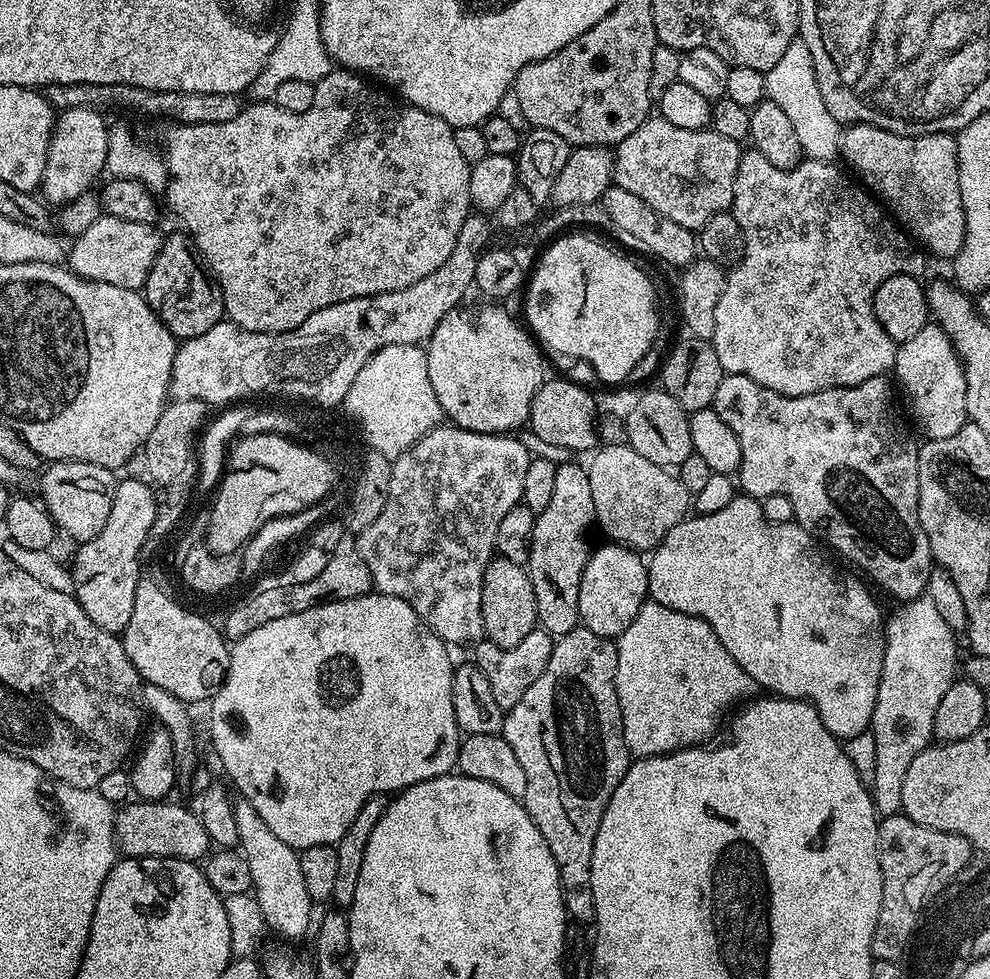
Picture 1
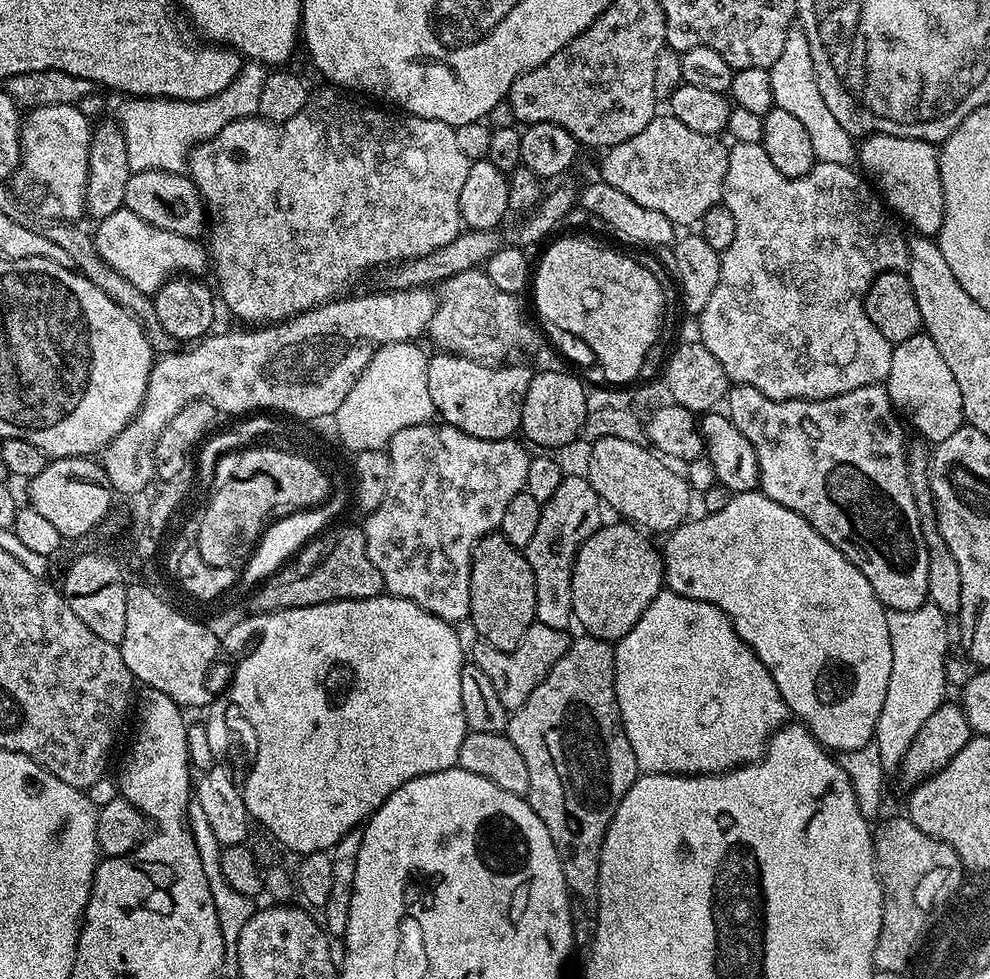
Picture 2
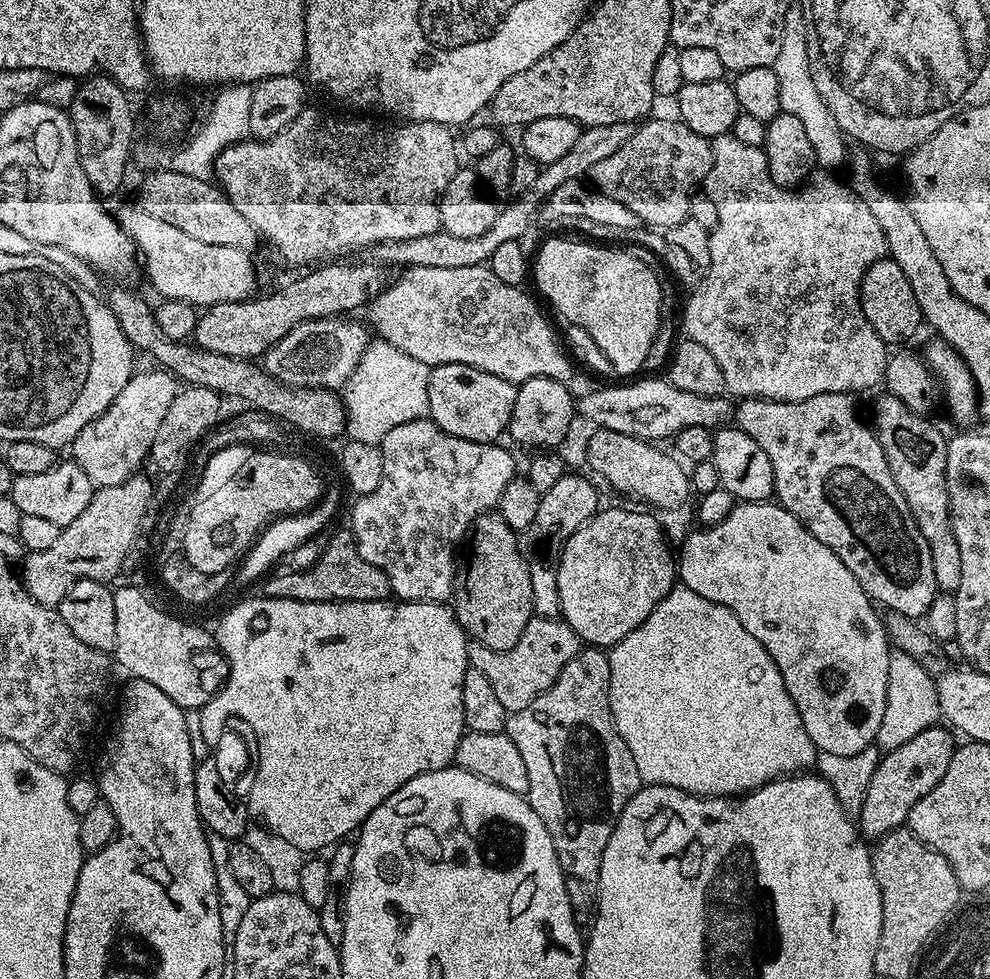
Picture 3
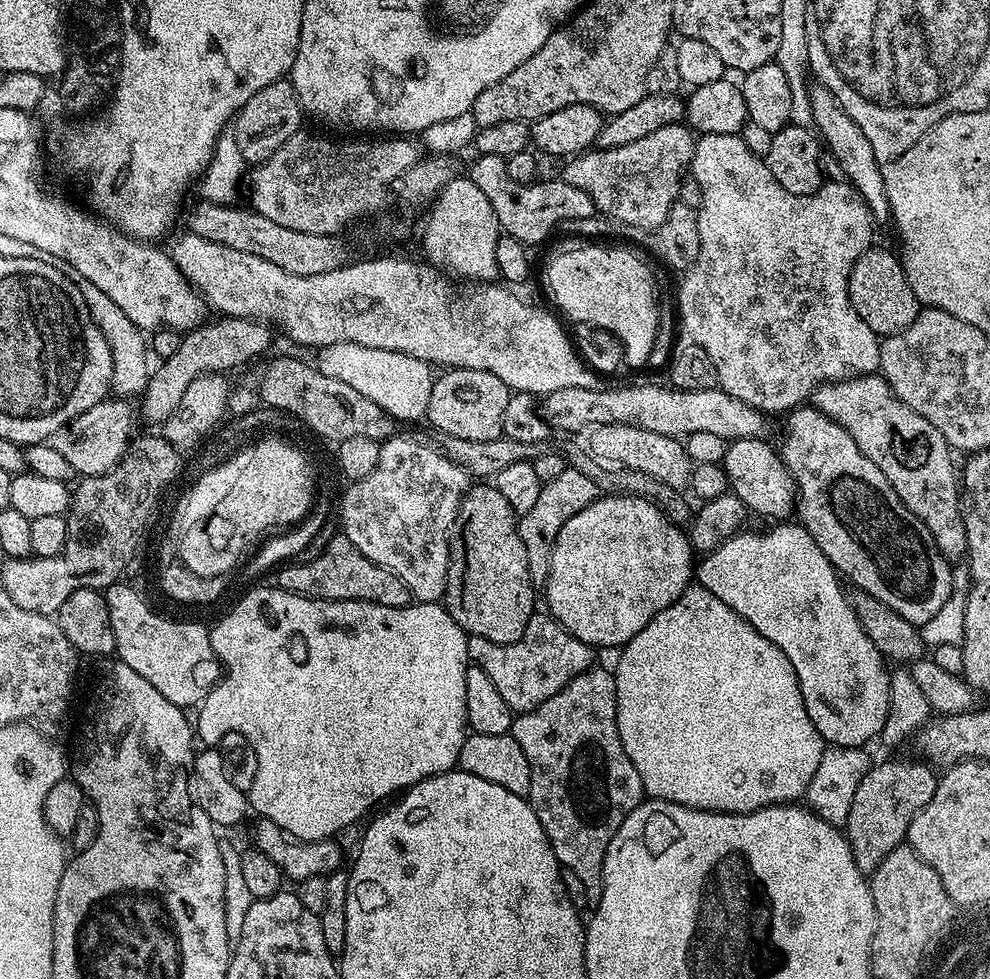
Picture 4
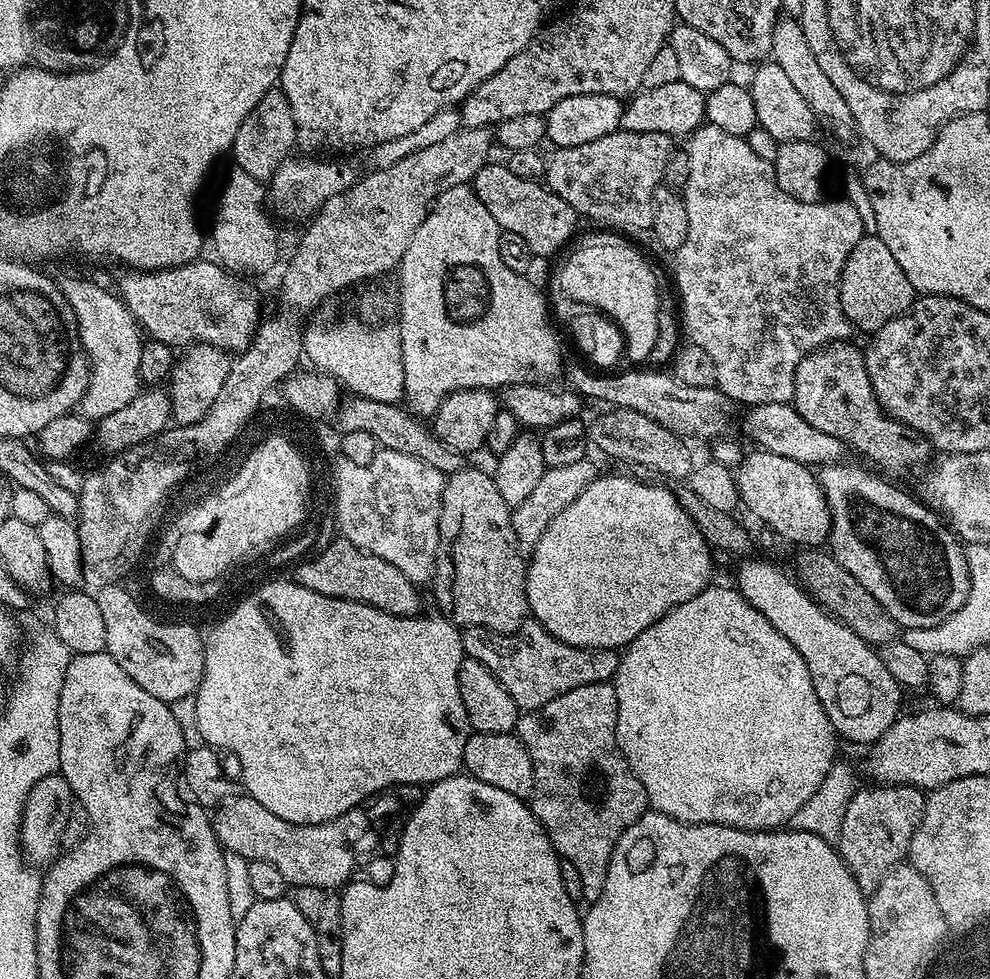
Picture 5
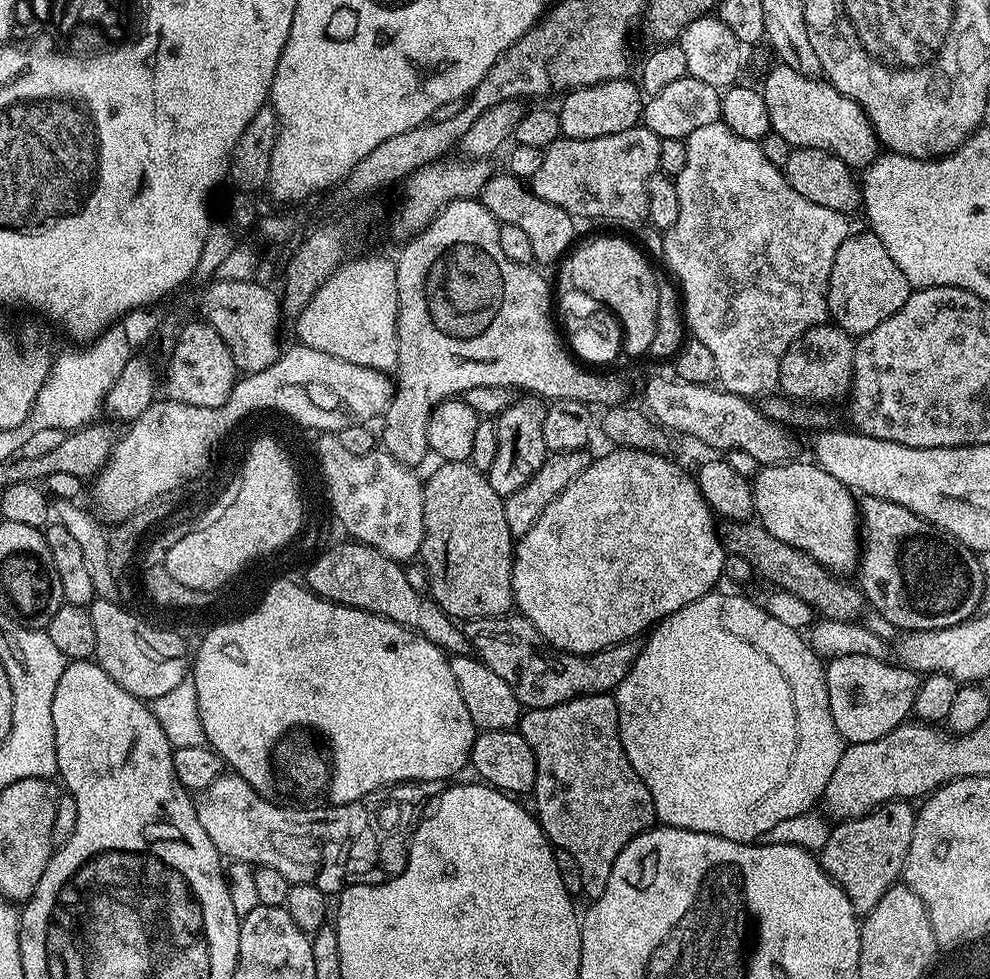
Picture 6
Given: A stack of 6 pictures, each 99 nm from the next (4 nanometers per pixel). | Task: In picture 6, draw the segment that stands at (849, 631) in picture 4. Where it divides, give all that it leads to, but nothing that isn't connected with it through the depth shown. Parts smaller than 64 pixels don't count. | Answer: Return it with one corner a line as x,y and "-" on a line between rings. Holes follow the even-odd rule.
865,656
831,657
824,670
824,681
830,694
834,726
838,726
840,737
848,744
874,742
874,738
882,738
882,734
890,734
890,730
905,723
913,715
922,683
910,668

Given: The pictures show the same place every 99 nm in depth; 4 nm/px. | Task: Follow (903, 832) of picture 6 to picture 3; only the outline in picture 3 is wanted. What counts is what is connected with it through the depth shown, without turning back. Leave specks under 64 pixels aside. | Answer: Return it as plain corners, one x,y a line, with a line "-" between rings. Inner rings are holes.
940,727
926,728
897,749
881,755
878,770
874,770
870,786
866,786
866,802
862,802
858,817
858,827
865,837
879,838
895,828
905,827
910,810
914,810
916,803
942,782
942,774
946,774
950,767
950,758
956,753
958,740
947,727

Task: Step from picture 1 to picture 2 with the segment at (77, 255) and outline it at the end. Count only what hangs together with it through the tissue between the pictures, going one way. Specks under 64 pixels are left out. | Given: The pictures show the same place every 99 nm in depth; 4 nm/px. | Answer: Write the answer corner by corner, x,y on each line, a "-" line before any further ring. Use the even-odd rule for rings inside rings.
119,208
95,227
94,239
100,257
111,268
118,270
126,282
138,286
138,290
143,292
154,294
177,274
200,274
203,268
209,267
210,253
199,239
150,226
150,222
142,222
142,218
128,208

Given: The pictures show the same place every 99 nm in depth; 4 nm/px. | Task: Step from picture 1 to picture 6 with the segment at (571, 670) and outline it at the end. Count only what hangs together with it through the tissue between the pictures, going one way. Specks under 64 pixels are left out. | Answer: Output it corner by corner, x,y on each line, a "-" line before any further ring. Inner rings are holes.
599,692
593,696
576,696
558,706
527,709
520,717
518,730
522,738
530,742
530,750
534,750
534,815
556,848
574,854
582,874
583,895
598,897
602,890
606,890
606,882
610,882
610,870
614,870
618,854
622,854
634,837
647,832
657,823
654,798
650,798
646,782
642,782
634,766
630,766
630,758
626,758
626,750
622,746
615,695

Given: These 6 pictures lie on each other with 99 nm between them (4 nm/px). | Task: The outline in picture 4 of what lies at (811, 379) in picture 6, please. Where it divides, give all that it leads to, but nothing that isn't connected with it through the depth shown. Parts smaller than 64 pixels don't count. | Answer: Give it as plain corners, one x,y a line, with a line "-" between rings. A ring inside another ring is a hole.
879,374
867,376
852,376
848,380
831,380
829,384
820,384
810,397
811,407
818,409
822,414
829,416
834,422
838,422
858,442
858,450
886,474
886,482
894,486
898,498
930,530
938,550
950,562
960,562
968,555
968,543
966,542
966,522
964,521
964,509
962,507
962,484
958,479
958,468
952,465
953,449
948,447
946,438
933,426
926,422
918,410
910,410
902,398
890,390
890,386

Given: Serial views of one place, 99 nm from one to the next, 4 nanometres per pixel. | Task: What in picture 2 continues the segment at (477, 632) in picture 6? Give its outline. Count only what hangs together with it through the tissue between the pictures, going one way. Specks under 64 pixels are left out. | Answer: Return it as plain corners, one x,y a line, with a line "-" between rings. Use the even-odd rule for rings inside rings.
534,623
526,630
526,634
522,634
522,642
518,642
514,650
503,652
486,643
476,642
470,648
470,660
478,670
482,670
482,674
486,674
486,678
490,678
502,706
515,710
522,706
522,702
526,702
526,698
530,698
530,694
534,694
534,686
538,686
542,678
550,674
554,662
566,654
570,643
568,635
565,630

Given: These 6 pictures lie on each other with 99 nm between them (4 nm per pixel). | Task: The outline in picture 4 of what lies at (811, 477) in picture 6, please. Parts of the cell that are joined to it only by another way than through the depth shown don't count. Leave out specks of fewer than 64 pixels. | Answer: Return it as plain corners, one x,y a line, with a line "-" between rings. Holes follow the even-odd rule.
764,438
733,440
724,455
723,466
730,492
737,495
747,511
760,516
769,516
769,521
784,522
793,515
798,504
798,489
788,473
788,467
780,459
777,449
767,444

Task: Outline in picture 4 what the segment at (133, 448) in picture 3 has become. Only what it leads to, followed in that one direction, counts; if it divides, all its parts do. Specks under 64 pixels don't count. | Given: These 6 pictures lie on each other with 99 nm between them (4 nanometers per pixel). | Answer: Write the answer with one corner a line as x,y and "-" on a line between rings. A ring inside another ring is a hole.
124,398
99,400
97,404
90,406
90,410
78,414
67,426
50,437
54,450
58,450
58,454
63,454
70,461
77,477
101,476
120,461
124,445
133,441
133,433
138,428
137,413
133,405
131,408
128,404
131,403

